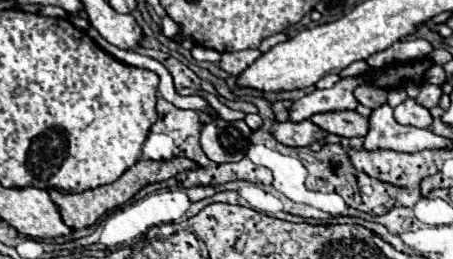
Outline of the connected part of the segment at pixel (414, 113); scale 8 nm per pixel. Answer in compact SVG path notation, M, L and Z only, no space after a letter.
M406 98L402 104L398 104L394 108L394 116L400 124L408 124L416 128L428 128L432 124L430 112L424 106L416 104L414 98Z

